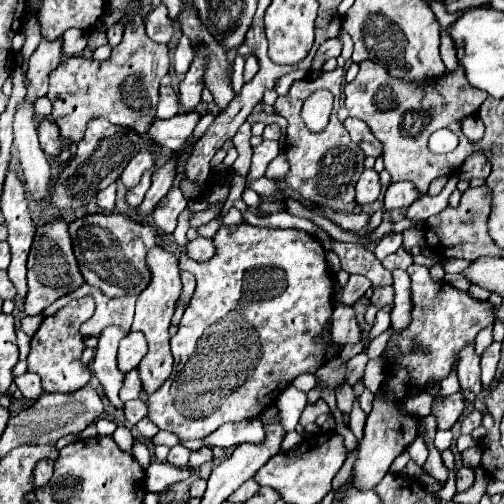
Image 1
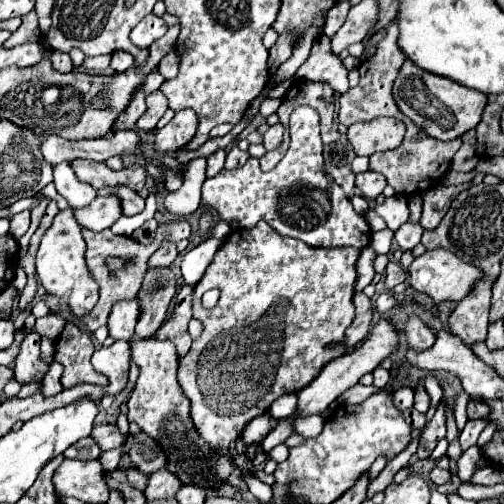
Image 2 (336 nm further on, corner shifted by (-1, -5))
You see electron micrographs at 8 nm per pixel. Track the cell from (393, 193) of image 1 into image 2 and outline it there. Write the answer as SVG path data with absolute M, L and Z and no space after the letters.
M470 183L458 185L458 187L444 187L444 185L436 185L430 191L426 191L424 197L424 211L422 211L422 219L420 225L424 229L434 229L438 227L438 223L442 221L442 217L446 215L446 209L450 209L450 201L454 201L454 197L458 197L458 193L462 193L464 189L468 189Z

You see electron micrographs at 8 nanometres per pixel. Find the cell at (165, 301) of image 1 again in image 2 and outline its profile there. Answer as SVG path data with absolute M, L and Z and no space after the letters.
M156 337L152 339L138 339L132 343L132 359L140 369L136 387L128 399L128 421L134 421L146 435L150 435L152 439L156 439L156 443L160 445L160 449L166 455L166 469L170 473L174 473L182 485L198 485L204 487L210 493L210 485L218 485L218 481L228 481L230 477L230 467L232 467L232 457L230 453L224 449L210 449L202 437L198 437L198 431L194 429L194 423L190 421L190 401L188 397L182 393L178 379L176 379L176 371L178 371L178 355L174 349L172 341L160 341Z

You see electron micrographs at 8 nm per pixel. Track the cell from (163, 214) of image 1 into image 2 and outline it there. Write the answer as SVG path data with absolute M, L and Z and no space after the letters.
M118 187L112 191L122 201L122 215L136 215L144 209L144 199L128 187Z

